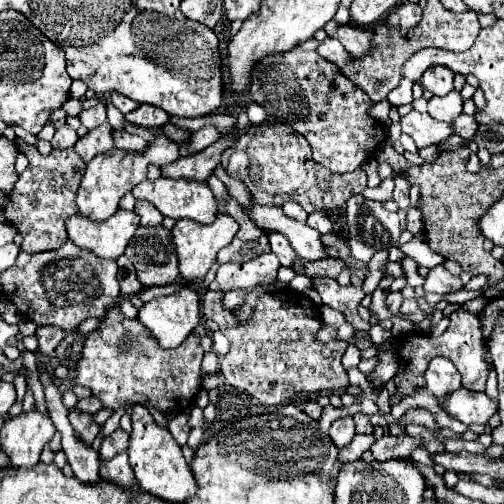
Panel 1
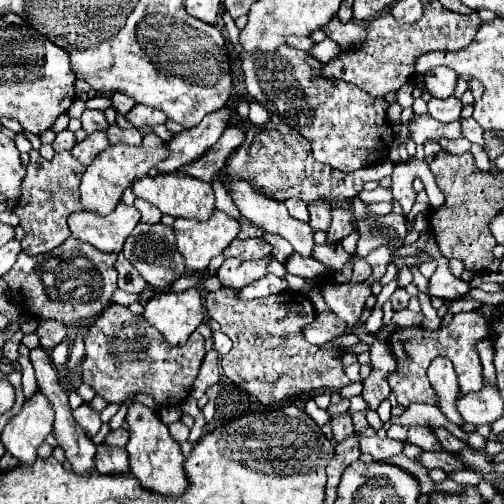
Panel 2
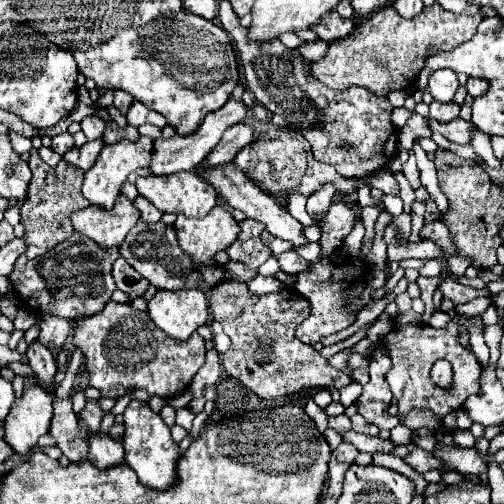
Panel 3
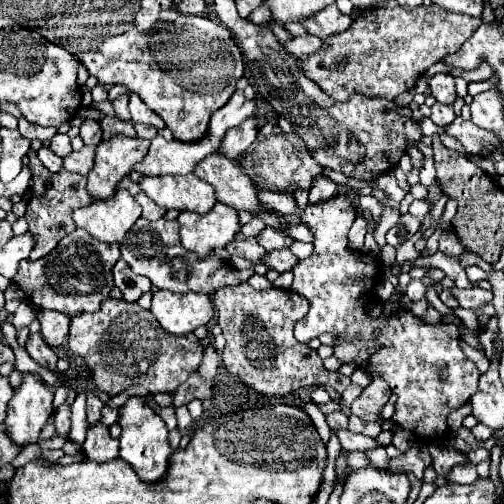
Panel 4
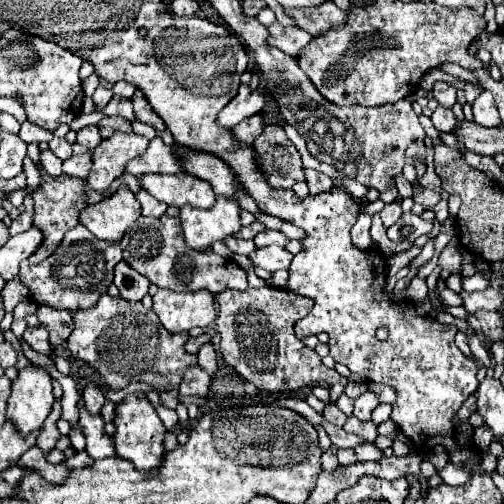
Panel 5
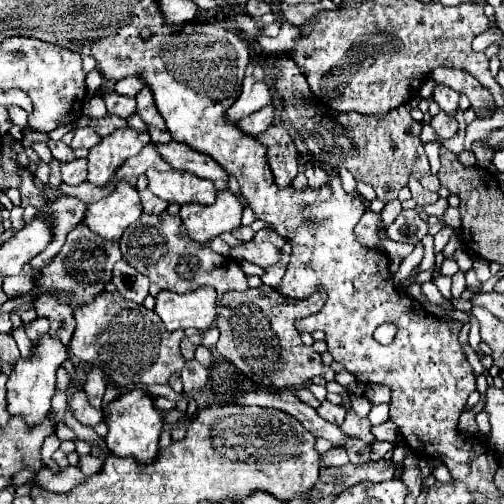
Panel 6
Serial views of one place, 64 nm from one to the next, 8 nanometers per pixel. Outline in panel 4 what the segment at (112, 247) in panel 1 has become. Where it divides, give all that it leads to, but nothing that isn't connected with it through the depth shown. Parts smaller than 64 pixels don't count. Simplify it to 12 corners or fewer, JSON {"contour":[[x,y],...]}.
{"contour":[[120,188],[112,200],[76,210],[96,240],[120,242],[140,204]]}

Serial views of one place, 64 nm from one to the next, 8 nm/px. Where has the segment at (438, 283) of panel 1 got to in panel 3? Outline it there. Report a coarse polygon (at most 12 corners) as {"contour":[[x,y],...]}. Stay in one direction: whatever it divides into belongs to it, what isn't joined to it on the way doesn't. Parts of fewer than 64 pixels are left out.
{"contour":[[442,272],[438,286],[454,304],[466,304],[474,298],[490,296],[486,288],[476,290],[454,282]]}

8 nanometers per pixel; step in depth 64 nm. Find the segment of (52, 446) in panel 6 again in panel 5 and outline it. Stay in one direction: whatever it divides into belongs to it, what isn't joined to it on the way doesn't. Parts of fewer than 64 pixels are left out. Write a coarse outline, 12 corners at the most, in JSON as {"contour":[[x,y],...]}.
{"contour":[[56,399],[43,423],[37,446],[46,456],[61,437],[57,421],[62,414]]}

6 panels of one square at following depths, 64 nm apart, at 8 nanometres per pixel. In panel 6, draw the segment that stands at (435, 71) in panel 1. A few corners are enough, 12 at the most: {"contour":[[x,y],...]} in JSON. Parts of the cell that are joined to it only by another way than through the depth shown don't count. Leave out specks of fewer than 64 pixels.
{"contour":[[438,84],[432,100],[448,116],[456,116],[460,94]]}

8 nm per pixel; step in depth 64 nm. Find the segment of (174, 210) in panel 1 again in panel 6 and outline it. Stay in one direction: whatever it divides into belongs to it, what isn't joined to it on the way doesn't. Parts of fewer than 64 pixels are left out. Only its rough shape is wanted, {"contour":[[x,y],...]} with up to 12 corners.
{"contour":[[180,170],[146,172],[166,202],[212,204],[212,180]]}

